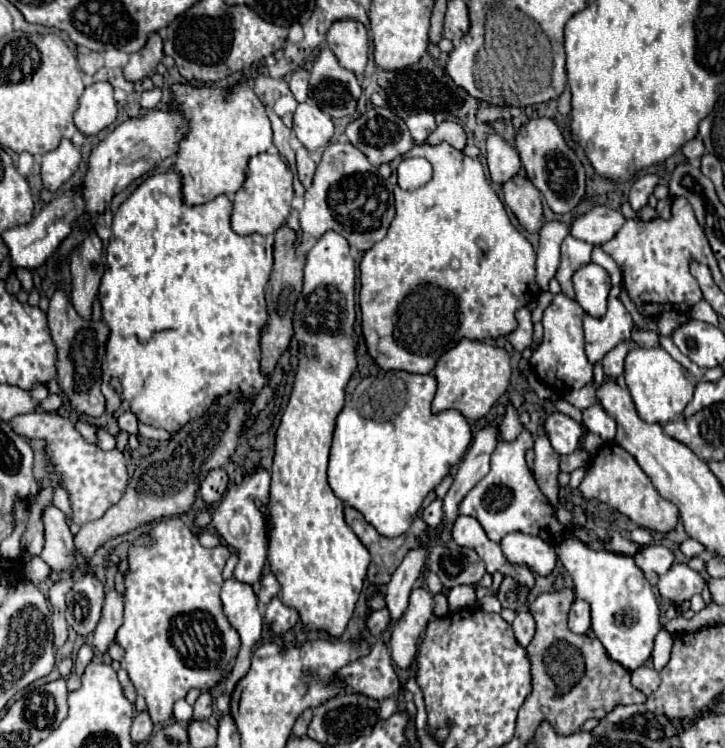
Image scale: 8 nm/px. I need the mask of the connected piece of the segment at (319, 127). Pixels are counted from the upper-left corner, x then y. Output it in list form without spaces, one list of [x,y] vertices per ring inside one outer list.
[[[299,103],[295,113],[293,113],[293,131],[297,135],[297,139],[309,149],[319,149],[325,147],[329,143],[329,139],[333,137],[333,121],[331,117],[327,117],[323,111],[319,111],[319,107],[311,107],[309,103]]]

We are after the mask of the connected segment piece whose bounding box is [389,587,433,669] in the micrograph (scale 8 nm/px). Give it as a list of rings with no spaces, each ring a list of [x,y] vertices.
[[[417,587],[411,591],[409,597],[409,607],[405,609],[403,617],[395,623],[391,631],[391,657],[393,661],[405,669],[411,665],[417,653],[417,639],[423,633],[425,625],[429,623],[433,615],[433,601],[431,593],[423,587]]]

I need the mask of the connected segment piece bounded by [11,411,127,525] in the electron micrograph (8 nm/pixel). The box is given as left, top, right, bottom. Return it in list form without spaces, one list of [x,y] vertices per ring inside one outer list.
[[[31,411],[27,415],[17,415],[11,421],[11,427],[21,437],[35,437],[45,439],[47,449],[51,455],[51,469],[59,471],[65,483],[65,489],[71,499],[73,509],[73,523],[89,523],[101,519],[109,507],[113,507],[127,487],[127,467],[125,457],[117,449],[103,451],[93,443],[87,443],[77,427],[59,415],[45,413],[45,411]]]

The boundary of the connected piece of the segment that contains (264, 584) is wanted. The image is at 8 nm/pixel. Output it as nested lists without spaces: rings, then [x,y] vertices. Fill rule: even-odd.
[[[267,573],[267,575],[263,575],[263,579],[261,579],[261,589],[259,589],[259,603],[261,605],[267,605],[277,593],[279,593],[279,583],[277,583],[277,579],[275,579],[275,575],[273,573]]]

